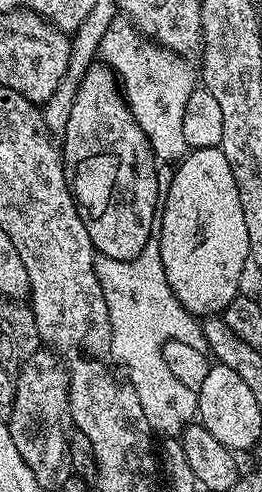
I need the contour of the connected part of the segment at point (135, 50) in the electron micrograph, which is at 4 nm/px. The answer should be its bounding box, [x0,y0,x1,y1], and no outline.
[99,19,197,163]

